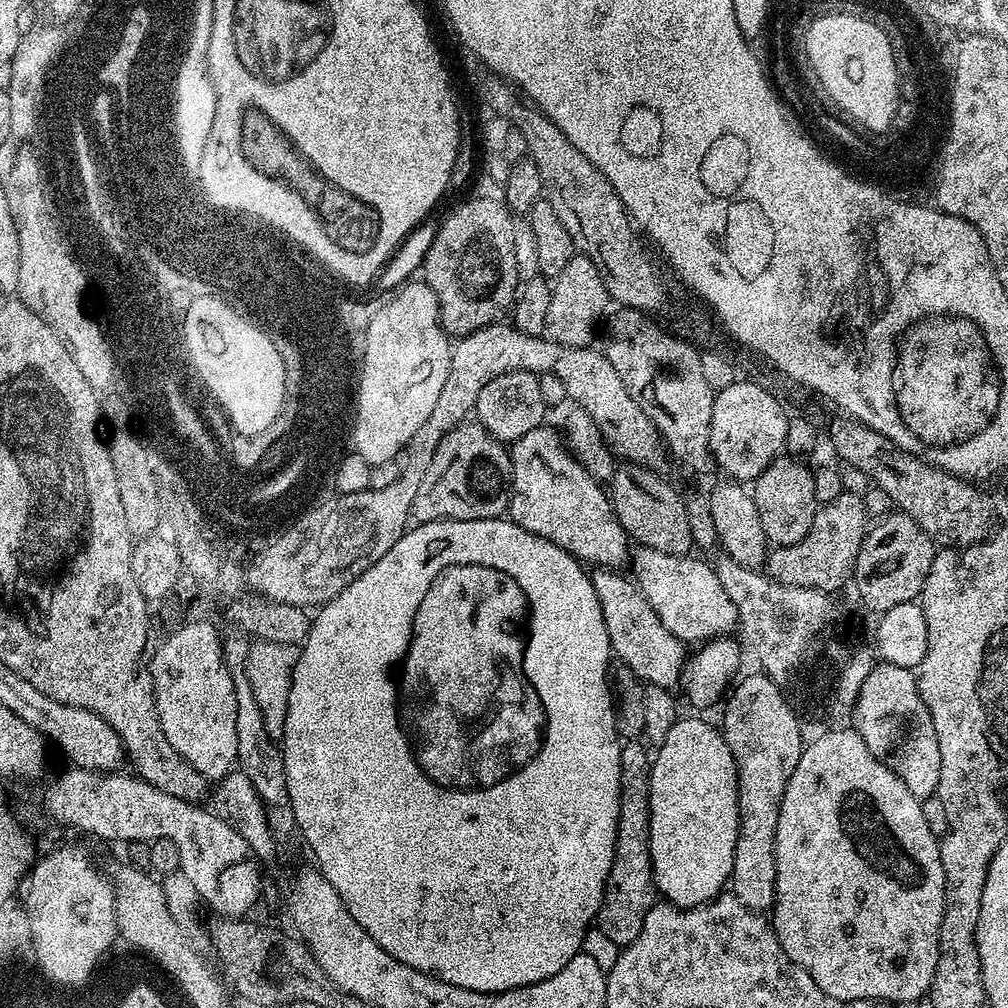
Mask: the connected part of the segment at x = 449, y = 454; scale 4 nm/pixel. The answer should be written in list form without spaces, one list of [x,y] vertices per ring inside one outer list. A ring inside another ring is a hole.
[[[480,423],[460,424],[431,451],[432,457],[422,471],[430,480],[446,480],[446,520],[494,520],[509,511],[512,457],[509,449]],[[438,466],[446,466],[446,472]]]

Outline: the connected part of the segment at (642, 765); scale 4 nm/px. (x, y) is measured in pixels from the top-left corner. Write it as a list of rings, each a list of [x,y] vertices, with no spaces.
[[[639,739],[620,746],[620,809],[614,862],[604,883],[604,897],[595,923],[616,945],[634,942],[642,930],[642,922],[654,903],[652,855],[650,854],[650,778],[653,757]]]

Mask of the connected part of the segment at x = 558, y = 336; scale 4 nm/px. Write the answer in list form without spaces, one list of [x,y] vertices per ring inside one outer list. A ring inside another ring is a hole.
[[[587,254],[573,255],[570,262],[551,281],[550,302],[546,310],[547,339],[563,347],[585,348],[597,335],[596,323],[604,312],[604,303],[608,300],[608,292],[604,289],[605,277],[597,261],[591,260]]]

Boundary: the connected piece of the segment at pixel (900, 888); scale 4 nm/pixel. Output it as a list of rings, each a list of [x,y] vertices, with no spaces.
[[[851,726],[834,727],[822,731],[824,733],[813,744],[809,743],[805,747],[798,758],[798,766],[794,766],[786,782],[786,794],[780,803],[772,851],[774,857],[774,879],[770,901],[772,931],[776,933],[785,954],[798,966],[802,966],[802,970],[806,970],[810,978],[814,978],[814,982],[823,990],[829,1001],[887,1000],[893,1005],[908,1003],[911,1005],[931,989],[934,970],[938,966],[940,927],[944,913],[944,871],[940,857],[940,842],[937,833],[932,833],[932,824],[924,813],[925,805],[910,794],[910,790],[906,790],[906,786],[897,778],[894,770],[890,770],[881,760],[874,758],[874,754],[870,754],[870,746],[862,742],[862,734],[858,734]]]

